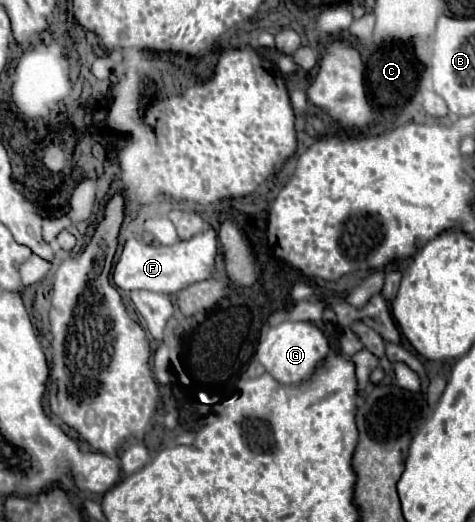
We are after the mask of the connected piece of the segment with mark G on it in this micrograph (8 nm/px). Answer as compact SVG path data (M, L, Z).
M281 322L271 326L265 338L257 346L257 360L265 370L281 384L299 384L309 378L319 364L329 354L329 342L323 332L311 322Z

